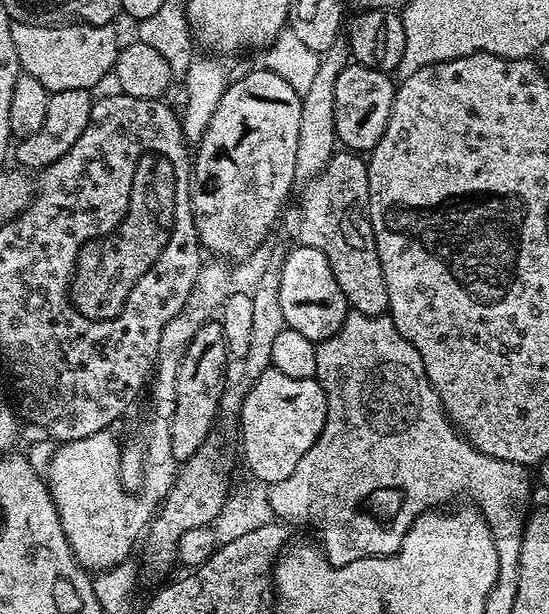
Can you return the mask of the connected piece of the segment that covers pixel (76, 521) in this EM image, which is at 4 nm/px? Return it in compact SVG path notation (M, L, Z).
M106 431L87 435L87 439L58 444L47 472L49 494L59 513L63 535L67 535L75 559L90 571L114 569L121 561L130 560L132 553L129 552L136 545L138 548L139 538L171 491L179 472L168 452L161 451L157 465L146 464L145 484L136 491L125 489L119 479L122 442L116 441L111 434Z

